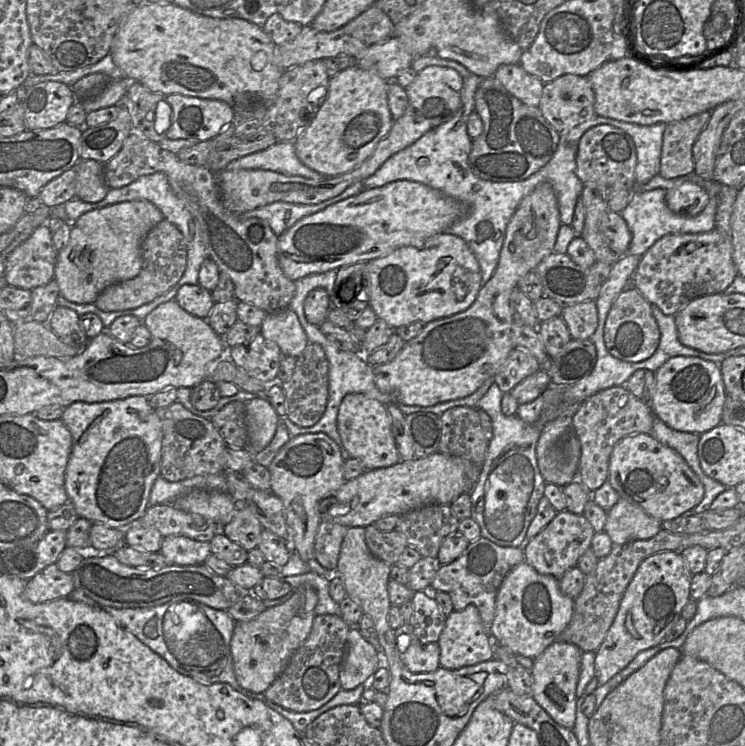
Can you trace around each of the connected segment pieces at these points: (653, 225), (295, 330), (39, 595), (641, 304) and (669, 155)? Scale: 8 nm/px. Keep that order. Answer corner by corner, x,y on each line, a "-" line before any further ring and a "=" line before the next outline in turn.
704,181
702,188
708,193
709,202
705,209
694,217
684,217
672,212
666,204
666,189
657,188
648,191
634,189
629,203
620,212
632,236
626,253
641,257
656,241
667,234
698,234
715,229
719,185
723,184
716,181
=
290,308
266,313
260,333
278,345
282,354
297,358
309,344
298,316
=
56,564
50,565
36,574
33,578
26,581
24,595
30,602
41,604
56,599
68,597
75,589
71,573
65,573
59,570
=
627,286
614,300
604,325
607,351
623,361
640,362
653,355
659,345
660,331
649,303
633,286
=
712,111
667,124
663,133
659,175
665,179
694,173
692,148
710,120

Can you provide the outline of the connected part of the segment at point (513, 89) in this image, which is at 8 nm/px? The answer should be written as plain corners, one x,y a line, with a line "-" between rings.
520,64
500,66
494,78
525,105
539,108
544,83
526,72

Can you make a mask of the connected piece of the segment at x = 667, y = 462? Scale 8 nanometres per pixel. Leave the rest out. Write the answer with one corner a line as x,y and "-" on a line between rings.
635,433
620,439
613,447
608,480
619,494
663,522
675,519
697,506
704,487
686,460
651,434

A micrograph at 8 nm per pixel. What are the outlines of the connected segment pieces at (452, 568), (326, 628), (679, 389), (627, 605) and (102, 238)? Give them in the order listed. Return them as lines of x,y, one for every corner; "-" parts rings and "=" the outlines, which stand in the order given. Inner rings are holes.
480,537
469,543
465,551
456,560
438,567
430,586
430,593
448,593
455,611
461,611
468,605
474,605
479,610
483,626
490,633
490,627
495,616
498,589
507,574
522,563
524,559
524,551
521,547
503,547
=
315,616
307,639
294,653
284,671
264,692
267,699
294,712
317,710
329,702
342,689
340,669
346,654
350,628
341,616
=
675,356
655,373
651,408
670,428
698,435
722,423
726,391
719,365
698,357
=
658,552
641,562
622,596
617,615
604,641
595,652
595,677
599,685
605,684
623,670
639,652
664,642
664,637
681,617
681,612
690,599
692,576
693,574
680,552
=
134,200
88,211
75,222
70,222
70,239
58,252
55,267
54,279
58,283
60,295
77,304
92,304
108,286
136,277
142,268
142,241
163,219
163,213
154,204
146,200

